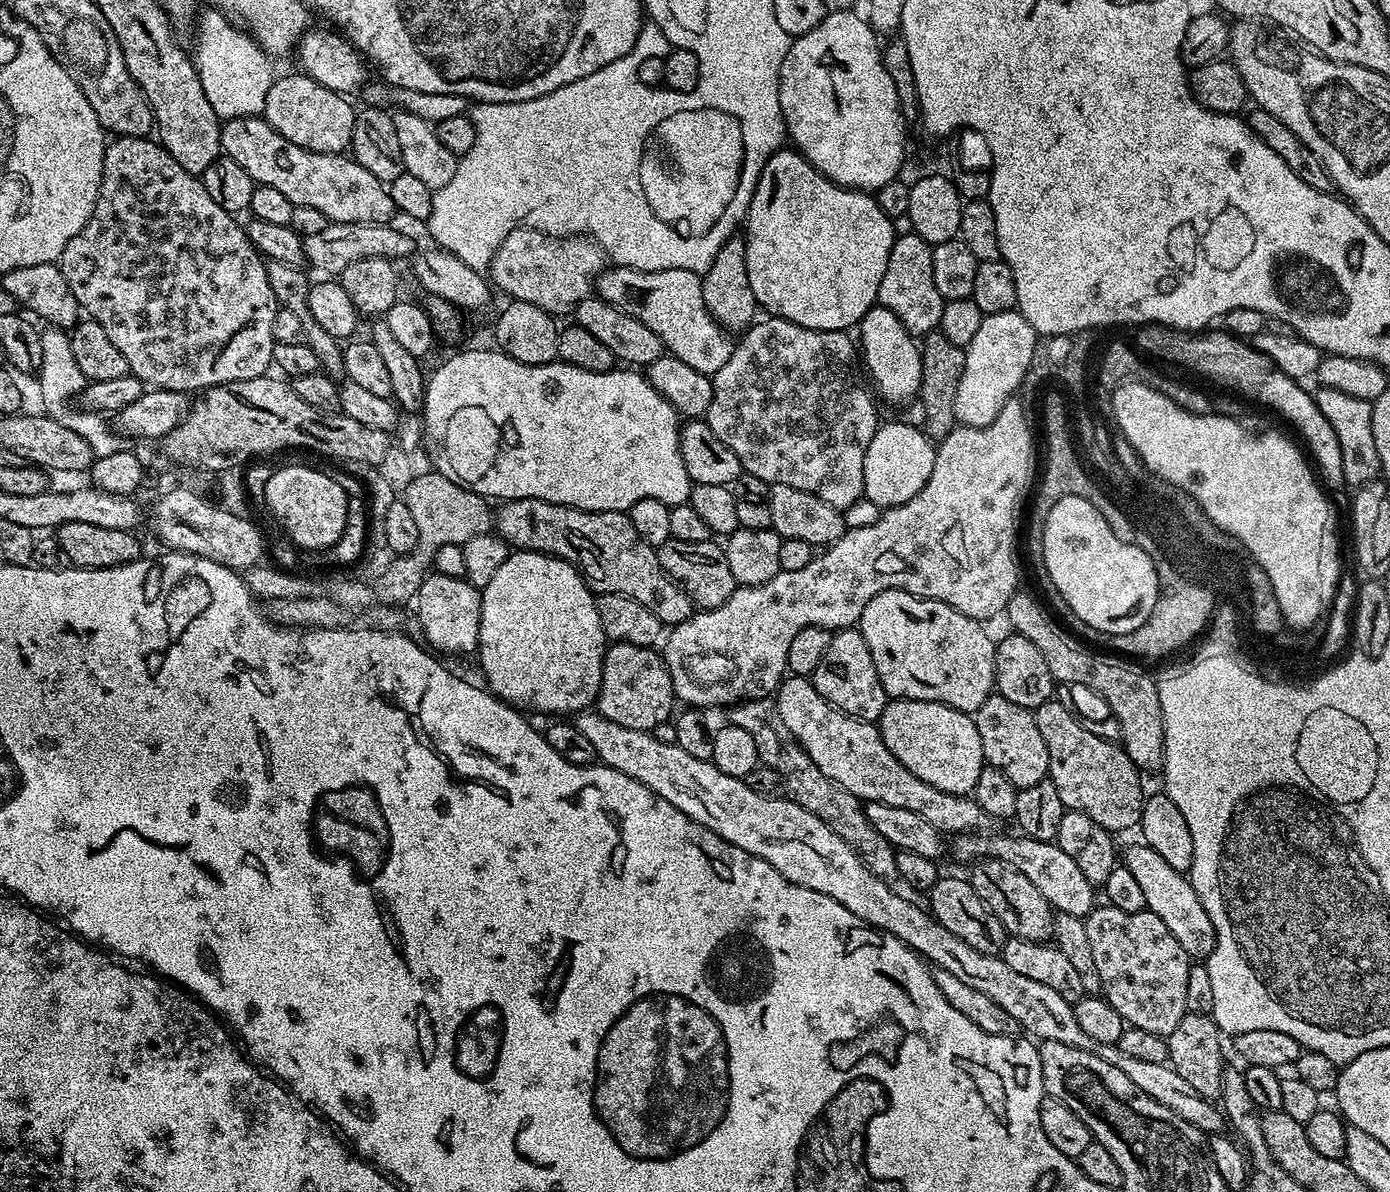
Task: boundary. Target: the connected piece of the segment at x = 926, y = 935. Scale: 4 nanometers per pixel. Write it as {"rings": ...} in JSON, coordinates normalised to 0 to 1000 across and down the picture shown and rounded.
{"rings":[[[430,596],[415,597],[413,606],[417,615],[427,626],[429,637],[435,643],[462,656],[462,659],[479,669],[482,676],[488,676],[488,680],[499,686],[499,690],[514,696],[514,700],[522,703],[522,706],[537,713],[537,716],[542,716],[548,720],[548,723],[554,723],[554,727],[557,727],[557,730],[560,730],[560,733],[568,741],[588,747],[588,750],[594,750],[594,753],[606,757],[612,767],[617,767],[617,770],[620,770],[620,773],[627,779],[643,784],[643,787],[652,790],[652,794],[665,803],[668,810],[683,814],[683,817],[701,827],[701,831],[709,834],[709,837],[718,841],[718,844],[729,854],[732,861],[740,866],[740,870],[746,869],[742,871],[748,874],[767,874],[767,878],[776,878],[782,883],[788,883],[793,891],[804,894],[804,898],[807,898],[807,901],[810,901],[810,904],[813,904],[822,918],[827,918],[830,924],[836,924],[839,931],[845,931],[847,938],[853,938],[853,941],[862,949],[867,951],[881,949],[880,932],[873,924],[862,919],[859,911],[850,904],[850,901],[845,899],[840,893],[813,888],[813,884],[807,884],[805,876],[788,876],[787,871],[776,861],[773,845],[767,841],[764,834],[760,834],[756,827],[731,816],[727,810],[724,810],[722,801],[706,800],[706,797],[701,797],[701,794],[692,790],[689,784],[683,784],[683,780],[674,773],[667,761],[661,762],[659,755],[653,755],[647,747],[644,748],[642,746],[644,744],[627,732],[622,726],[622,721],[609,706],[603,703],[603,700],[600,700],[591,686],[583,683],[583,680],[572,671],[561,666],[545,666],[545,663],[540,663],[533,652],[519,649],[519,646],[517,646],[512,638],[499,636],[499,633],[494,633],[494,629],[487,624],[473,622],[468,614],[450,612],[450,609],[439,606],[439,602]]]}

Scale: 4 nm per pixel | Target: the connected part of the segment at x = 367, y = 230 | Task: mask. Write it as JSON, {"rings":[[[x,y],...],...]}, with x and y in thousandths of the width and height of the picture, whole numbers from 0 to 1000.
{"rings":[[[237,186],[235,193],[218,199],[219,217],[221,224],[228,225],[234,232],[242,233],[246,227],[249,227],[249,223],[252,223],[252,220],[258,220],[270,215],[276,215],[283,220],[287,219],[287,215],[296,216],[300,211],[301,206],[292,195],[287,195],[286,192],[282,190],[281,187],[246,186],[240,188]]]}

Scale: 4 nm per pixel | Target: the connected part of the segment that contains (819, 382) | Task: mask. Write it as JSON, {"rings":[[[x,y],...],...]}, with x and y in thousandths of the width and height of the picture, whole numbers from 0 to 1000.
{"rings":[[[545,268],[541,274],[529,286],[525,297],[525,304],[522,304],[522,307],[519,307],[519,310],[517,310],[512,315],[512,336],[508,350],[511,361],[514,361],[514,364],[517,364],[517,367],[519,367],[519,371],[522,371],[522,374],[525,374],[525,378],[528,378],[528,381],[531,381],[531,388],[537,398],[548,401],[553,408],[565,406],[565,408],[571,408],[571,411],[580,411],[583,414],[591,418],[591,421],[596,421],[597,424],[608,428],[614,424],[622,415],[621,385],[623,382],[623,376],[626,373],[626,369],[632,358],[630,342],[627,340],[628,330],[627,328],[624,330],[622,326],[621,320],[619,320],[619,310],[617,308],[617,289],[614,288],[614,283],[613,285],[610,283],[612,281],[609,278],[583,277],[580,273],[574,273],[568,268],[550,268],[553,268]]]}

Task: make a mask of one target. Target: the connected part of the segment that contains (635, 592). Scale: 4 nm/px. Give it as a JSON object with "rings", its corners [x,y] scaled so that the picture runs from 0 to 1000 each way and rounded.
{"rings":[[[387,418],[363,419],[356,427],[355,445],[369,461],[389,463],[410,471],[417,478],[427,497],[447,498],[450,502],[462,505],[462,508],[465,508],[465,512],[468,512],[468,515],[471,515],[471,518],[473,518],[476,524],[490,523],[499,515],[498,503],[478,481],[472,467],[472,461],[459,451],[459,445],[456,445],[456,438],[453,438],[451,430],[422,430]]]}

